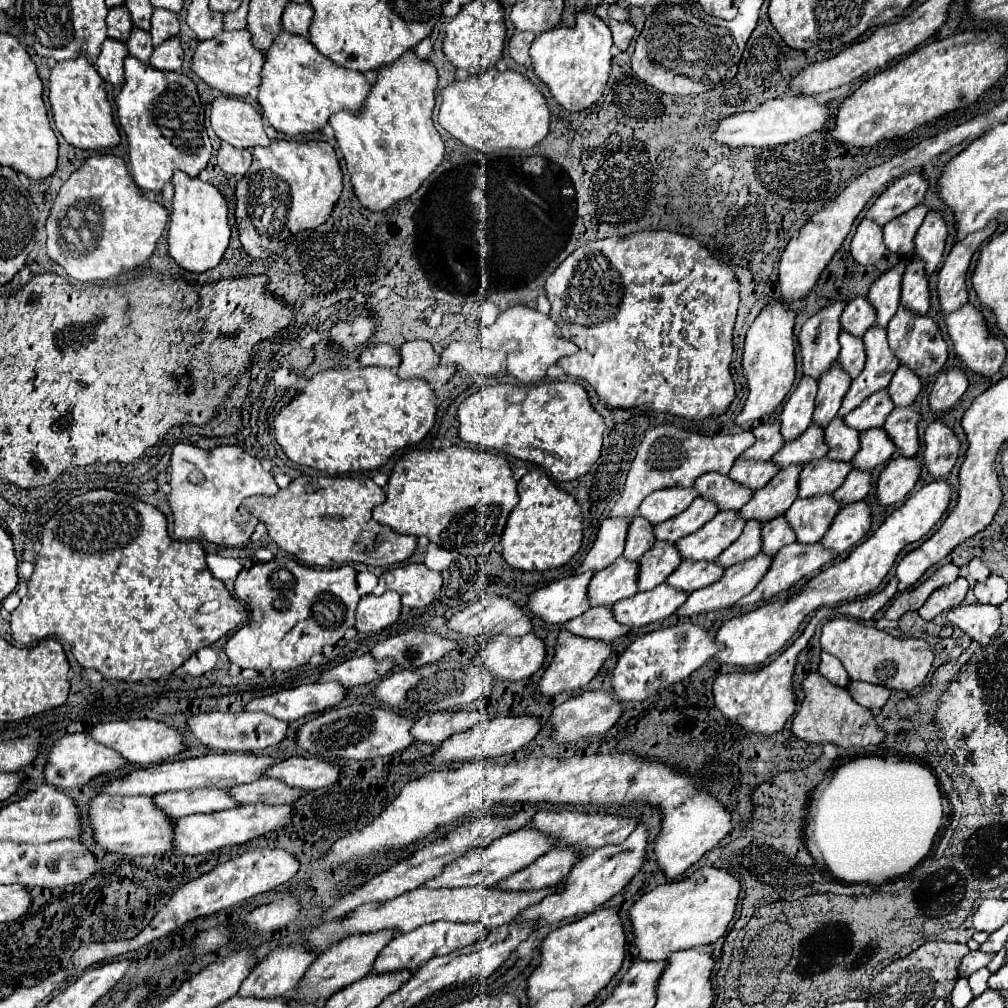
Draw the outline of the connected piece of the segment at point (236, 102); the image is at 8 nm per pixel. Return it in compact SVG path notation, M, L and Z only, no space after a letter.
M220 95L212 101L212 129L216 135L238 147L238 149L250 149L256 145L268 145L270 139L264 133L264 119L256 109L238 99L238 97L228 97Z

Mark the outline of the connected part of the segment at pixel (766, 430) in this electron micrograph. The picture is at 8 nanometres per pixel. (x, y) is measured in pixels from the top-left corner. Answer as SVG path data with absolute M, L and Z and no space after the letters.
M778 421L776 423L762 423L758 427L752 429L756 441L754 445L744 451L744 459L756 459L756 461L768 461L774 453L778 453L784 445L784 439L780 435L780 425Z

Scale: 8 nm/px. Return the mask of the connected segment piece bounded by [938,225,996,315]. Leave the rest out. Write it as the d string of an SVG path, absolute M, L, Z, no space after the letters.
M988 225L984 231L976 231L968 235L964 241L956 243L948 253L940 273L938 273L938 301L942 313L954 313L968 301L966 291L966 271L970 267L974 251L980 247L982 241L990 239L996 231L996 225Z

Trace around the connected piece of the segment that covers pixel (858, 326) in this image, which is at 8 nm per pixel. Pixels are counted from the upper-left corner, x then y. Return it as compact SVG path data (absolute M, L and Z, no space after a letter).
M858 297L858 299L852 299L844 311L842 311L842 317L840 317L840 325L842 325L842 331L846 333L854 333L856 337L862 337L862 333L872 327L876 321L876 313L872 309L872 305L868 303L866 297Z

